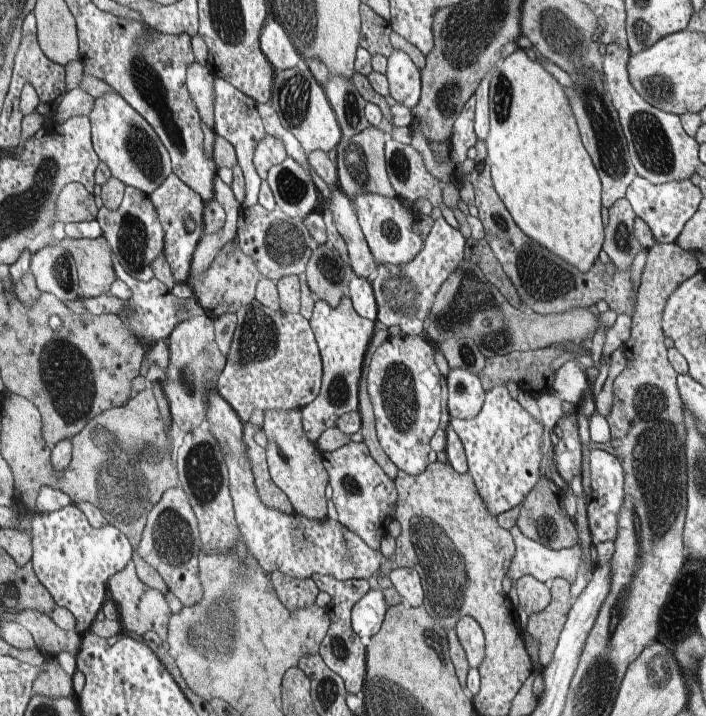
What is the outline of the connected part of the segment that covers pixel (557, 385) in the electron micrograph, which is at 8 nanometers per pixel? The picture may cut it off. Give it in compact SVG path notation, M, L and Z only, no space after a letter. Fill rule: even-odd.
M575 362L564 363L555 372L555 382L551 394L556 395L562 402L570 402L579 406L583 401L584 392L589 386L586 374Z

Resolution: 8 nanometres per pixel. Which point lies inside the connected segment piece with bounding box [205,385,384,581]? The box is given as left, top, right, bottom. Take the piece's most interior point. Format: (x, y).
(300, 547)

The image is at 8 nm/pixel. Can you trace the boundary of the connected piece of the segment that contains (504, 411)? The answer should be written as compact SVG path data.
M498 385L486 391L485 404L476 417L470 420L451 418L449 426L462 441L468 471L476 480L489 513L496 517L522 504L540 478L542 425L510 398L504 385Z

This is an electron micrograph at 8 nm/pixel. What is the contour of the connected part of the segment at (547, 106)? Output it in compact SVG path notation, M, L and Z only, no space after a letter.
M524 49L500 60L489 83L490 130L485 140L486 164L490 166L496 192L510 210L516 224L546 250L557 254L582 272L592 269L604 240L600 218L600 176L581 139L566 88L544 69L538 59L531 60Z

